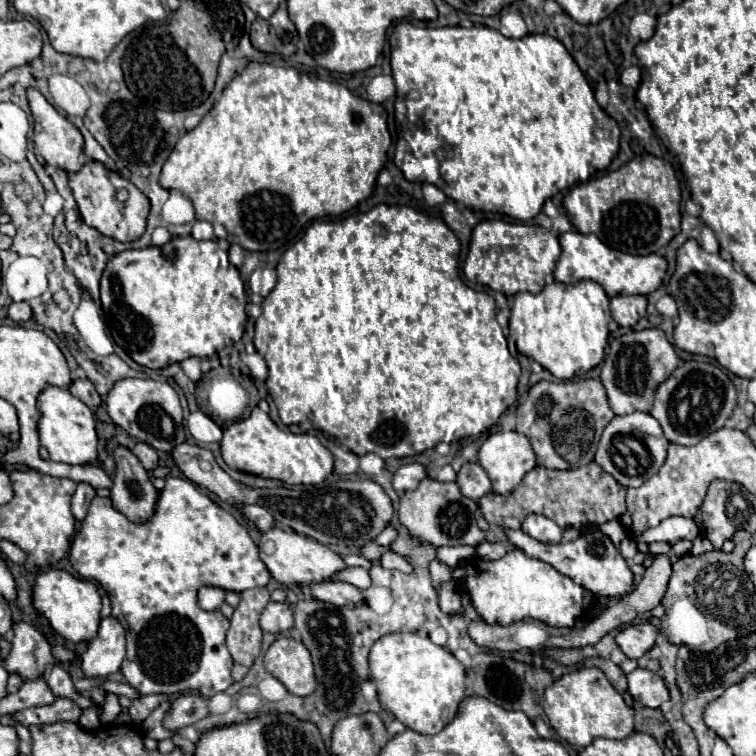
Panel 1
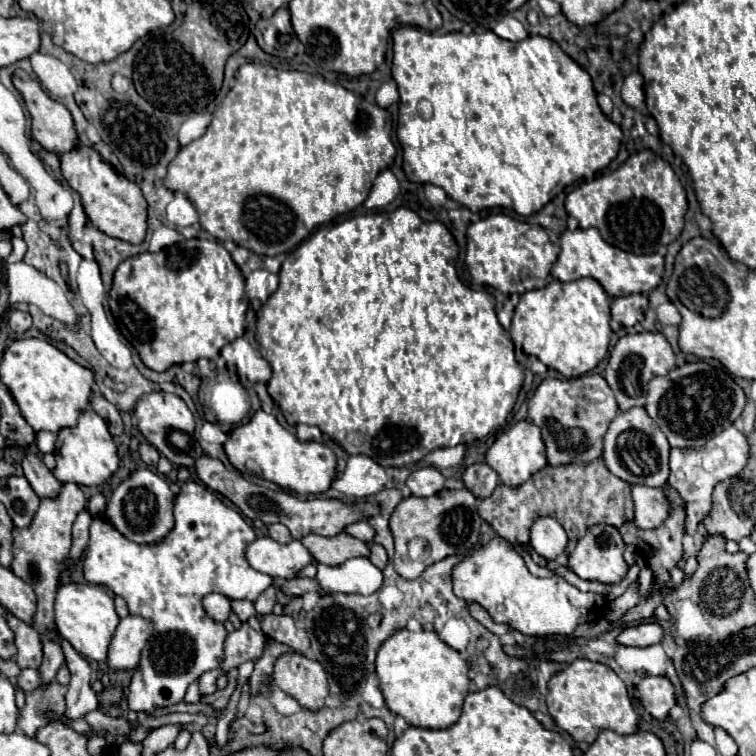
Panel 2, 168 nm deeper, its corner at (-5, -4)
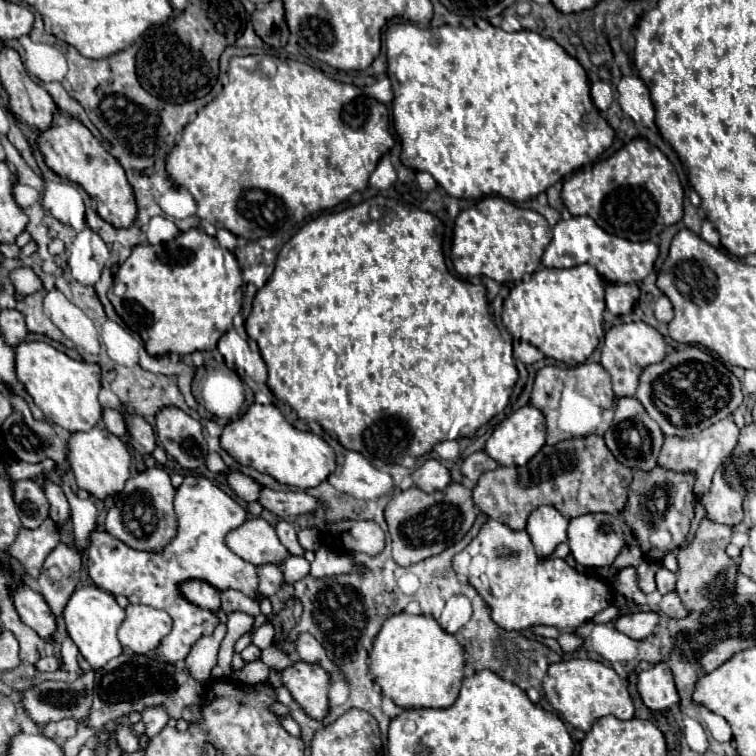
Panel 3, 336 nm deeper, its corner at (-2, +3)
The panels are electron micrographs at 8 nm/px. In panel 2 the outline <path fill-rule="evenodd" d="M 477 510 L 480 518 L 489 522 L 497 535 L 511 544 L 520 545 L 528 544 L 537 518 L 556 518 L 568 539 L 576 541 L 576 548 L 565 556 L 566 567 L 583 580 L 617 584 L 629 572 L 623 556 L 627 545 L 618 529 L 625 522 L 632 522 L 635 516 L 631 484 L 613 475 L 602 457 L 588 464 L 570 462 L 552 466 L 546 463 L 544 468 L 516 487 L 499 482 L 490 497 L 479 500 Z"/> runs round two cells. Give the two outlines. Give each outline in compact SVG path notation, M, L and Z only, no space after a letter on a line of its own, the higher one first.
M602 457L588 464L570 462L552 466L546 463L544 468L516 487L499 482L490 497L479 500L477 510L480 518L489 522L497 535L511 544L520 545L528 544L537 518L556 518L568 539L577 541L590 526L609 524L619 529L625 522L632 522L635 516L631 484L613 475Z
M596 524L590 526L584 536L576 541L576 548L565 556L566 567L583 580L602 582L602 584L617 584L626 577L629 565L624 561L624 551L627 546L615 526Z

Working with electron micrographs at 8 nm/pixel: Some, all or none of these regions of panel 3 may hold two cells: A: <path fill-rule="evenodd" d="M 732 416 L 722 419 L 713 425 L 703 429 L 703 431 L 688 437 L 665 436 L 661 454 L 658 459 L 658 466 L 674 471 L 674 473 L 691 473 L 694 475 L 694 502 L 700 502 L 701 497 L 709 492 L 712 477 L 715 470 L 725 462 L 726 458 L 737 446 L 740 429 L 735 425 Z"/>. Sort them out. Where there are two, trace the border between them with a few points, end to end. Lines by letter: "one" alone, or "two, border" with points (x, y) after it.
A: one

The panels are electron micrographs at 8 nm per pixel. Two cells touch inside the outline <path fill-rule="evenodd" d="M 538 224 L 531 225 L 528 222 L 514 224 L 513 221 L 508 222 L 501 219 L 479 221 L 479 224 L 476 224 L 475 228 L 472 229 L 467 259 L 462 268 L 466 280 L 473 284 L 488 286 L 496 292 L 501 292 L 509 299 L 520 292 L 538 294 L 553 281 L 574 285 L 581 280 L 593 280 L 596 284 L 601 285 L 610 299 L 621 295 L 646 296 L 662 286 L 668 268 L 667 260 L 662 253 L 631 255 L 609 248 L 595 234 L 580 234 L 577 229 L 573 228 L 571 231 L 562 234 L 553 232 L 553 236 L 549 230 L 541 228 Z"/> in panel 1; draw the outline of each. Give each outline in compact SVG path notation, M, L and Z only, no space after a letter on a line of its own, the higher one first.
M501 219L479 221L472 229L471 243L467 259L463 265L466 280L473 284L482 284L509 299L520 292L538 294L545 286L554 281L553 272L561 256L558 234L531 225L528 222L508 222Z
M574 228L558 234L558 239L562 252L553 272L554 281L574 285L581 280L593 280L601 285L610 299L621 295L646 296L662 286L668 268L662 253L631 255L619 252L603 244L595 234L580 234Z

